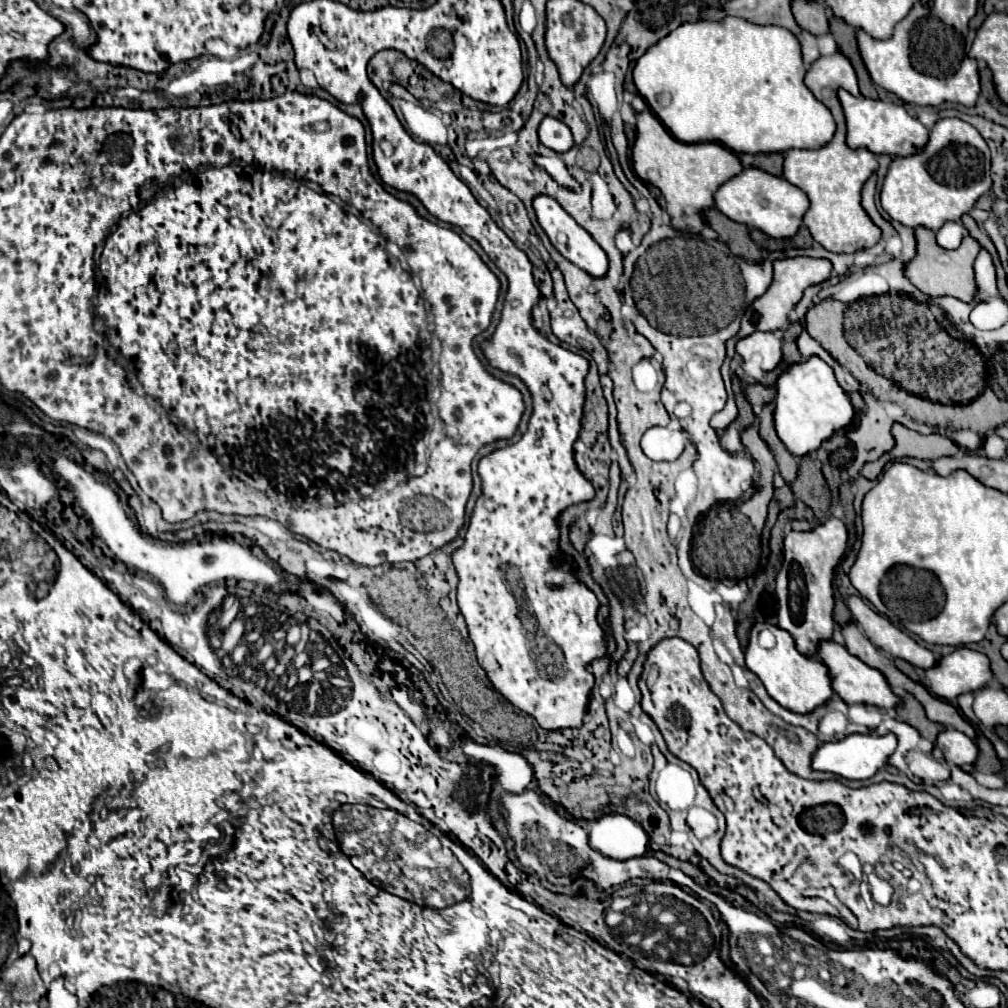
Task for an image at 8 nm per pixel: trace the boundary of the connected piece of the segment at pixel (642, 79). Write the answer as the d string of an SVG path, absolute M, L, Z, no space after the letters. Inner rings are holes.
M741 17L683 23L647 47L633 67L639 95L675 139L681 143L717 141L735 153L783 153L795 147L819 149L831 141L835 121L829 109L805 87L803 77L801 47L791 31L775 25L757 25Z

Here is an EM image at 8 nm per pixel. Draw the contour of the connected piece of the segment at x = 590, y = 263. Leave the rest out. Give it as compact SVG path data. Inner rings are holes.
M539 195L533 199L533 209L537 213L539 225L543 227L543 231L547 233L547 237L551 239L553 247L571 263L575 263L577 267L581 267L583 271L587 271L593 277L603 277L607 273L607 255L605 251L593 241L593 237L553 199L547 195Z

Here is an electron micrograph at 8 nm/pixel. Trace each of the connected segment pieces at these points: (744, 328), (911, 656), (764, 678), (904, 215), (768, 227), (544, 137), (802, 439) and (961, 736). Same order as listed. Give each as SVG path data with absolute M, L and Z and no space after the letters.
M787 257L787 259L777 259L773 261L773 283L771 287L755 299L749 309L743 315L741 321L741 331L737 333L737 339L743 339L751 335L753 331L775 331L775 329L785 329L789 325L789 311L799 303L805 287L821 283L829 279L831 273L831 261L827 259L813 259L813 257Z
M851 595L847 599L847 607L849 607L855 623L863 629L863 633L867 635L867 639L875 647L883 649L885 653L889 653L893 657L905 659L919 669L929 669L929 667L935 665L935 655L929 649L921 647L907 633L899 631L885 617L881 617L871 607L867 607L861 597Z
M763 623L763 627L771 629L775 635L775 647L773 649L761 649L757 645L757 639L751 635L749 637L749 645L745 649L745 665L749 671L753 671L761 683L765 685L767 693L783 707L795 711L795 713L809 713L815 707L823 705L831 695L831 683L827 677L827 667L817 659L817 657L803 657L803 653L799 653L795 649L793 637L779 629L777 625L769 625Z
M955 117L939 119L923 151L891 159L881 189L881 205L893 221L905 227L937 231L945 221L959 221L991 189L989 167L989 147L973 125Z
M757 167L743 169L733 179L725 181L715 193L715 207L729 219L745 225L753 225L769 237L793 237L801 225L805 211L809 209L809 197L783 177L769 175Z
M545 117L539 125L539 141L557 151L557 153L563 153L563 151L569 151L573 147L573 137L571 137L571 129L561 123L559 119L555 117Z
M807 357L801 363L789 365L777 379L775 397L775 427L779 439L795 455L803 457L815 451L833 431L847 427L853 421L853 405L843 387L835 381L833 369L821 357Z
M943 729L935 741L935 745L943 751L945 759L955 765L971 765L977 759L977 745L965 733L957 729Z

